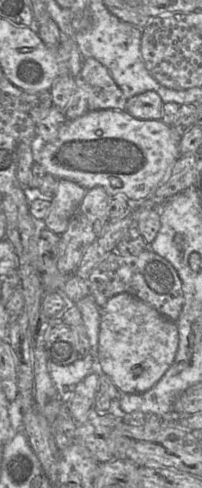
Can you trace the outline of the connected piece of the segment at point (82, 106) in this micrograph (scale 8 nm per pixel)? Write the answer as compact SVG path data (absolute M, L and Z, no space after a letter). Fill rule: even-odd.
M84 59L82 68L74 79L75 91L64 110L67 120L74 120L95 110L126 109L126 97L109 70L98 60Z

